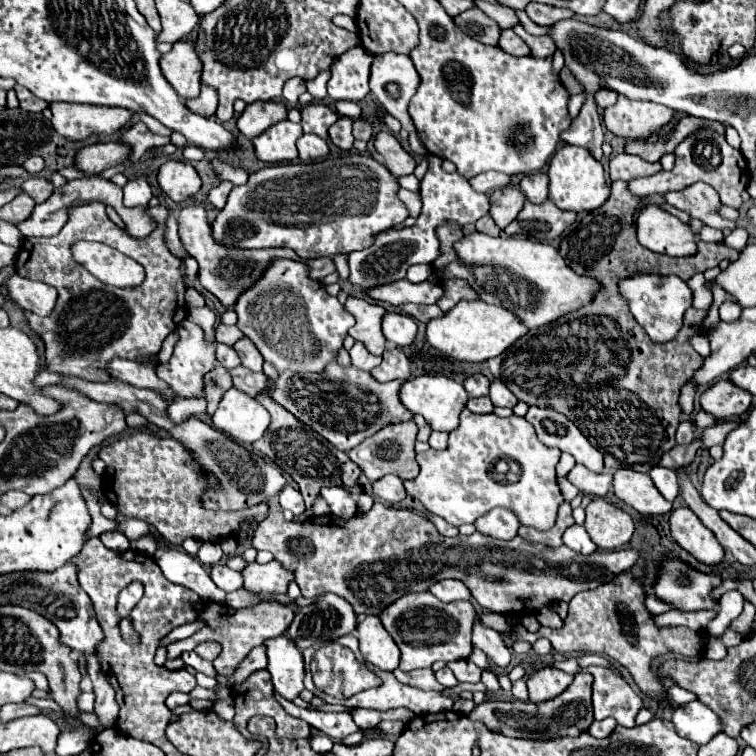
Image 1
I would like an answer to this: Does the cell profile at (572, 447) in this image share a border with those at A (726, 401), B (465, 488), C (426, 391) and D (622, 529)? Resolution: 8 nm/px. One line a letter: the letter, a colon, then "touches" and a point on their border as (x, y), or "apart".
A: apart
B: touches (538, 438)
C: apart
D: apart

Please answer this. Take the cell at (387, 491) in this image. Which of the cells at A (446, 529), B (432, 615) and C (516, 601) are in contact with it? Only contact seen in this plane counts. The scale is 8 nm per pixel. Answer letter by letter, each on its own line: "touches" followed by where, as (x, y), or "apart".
A: apart
B: apart
C: touches (385, 502)

